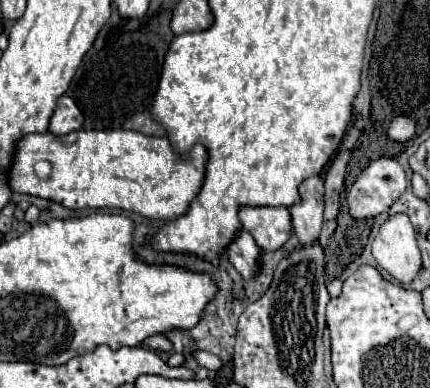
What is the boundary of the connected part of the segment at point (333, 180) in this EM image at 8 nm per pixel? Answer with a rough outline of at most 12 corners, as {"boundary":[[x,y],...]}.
{"boundary":[[351,150],[325,174],[325,220],[337,218]]}

